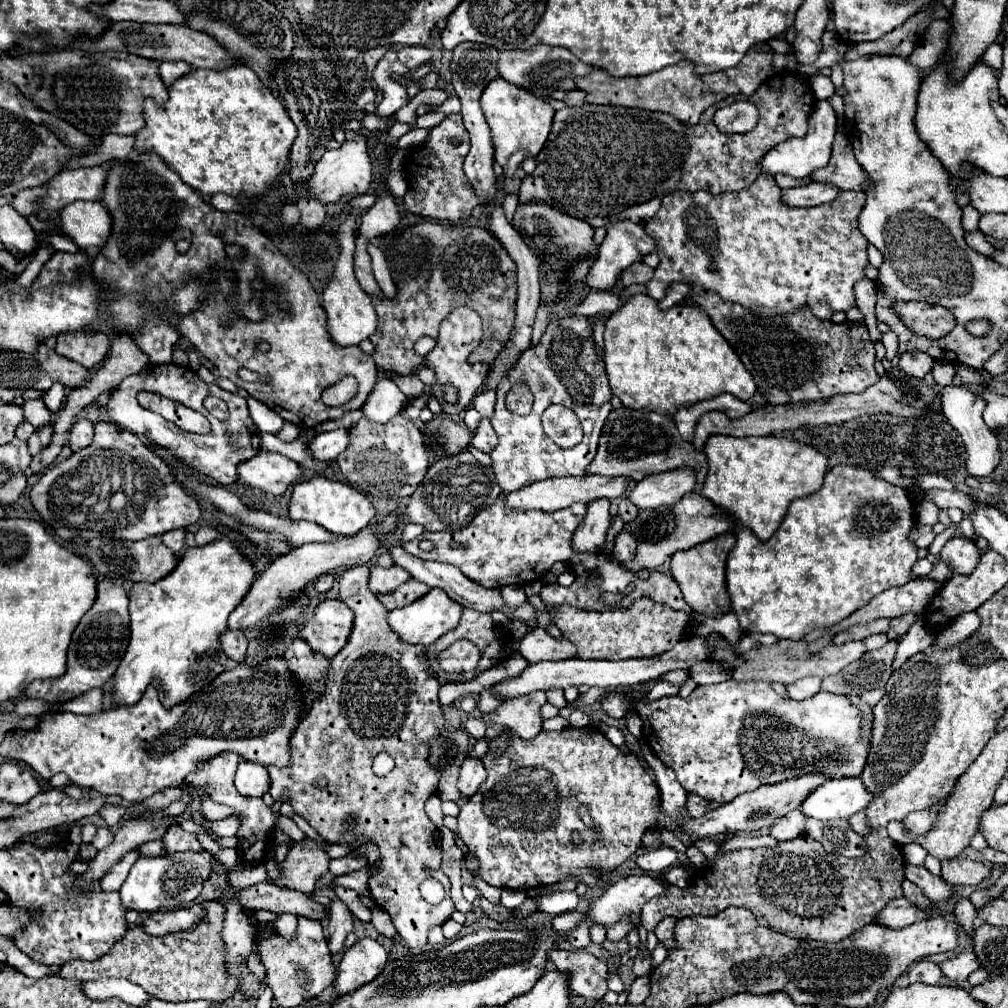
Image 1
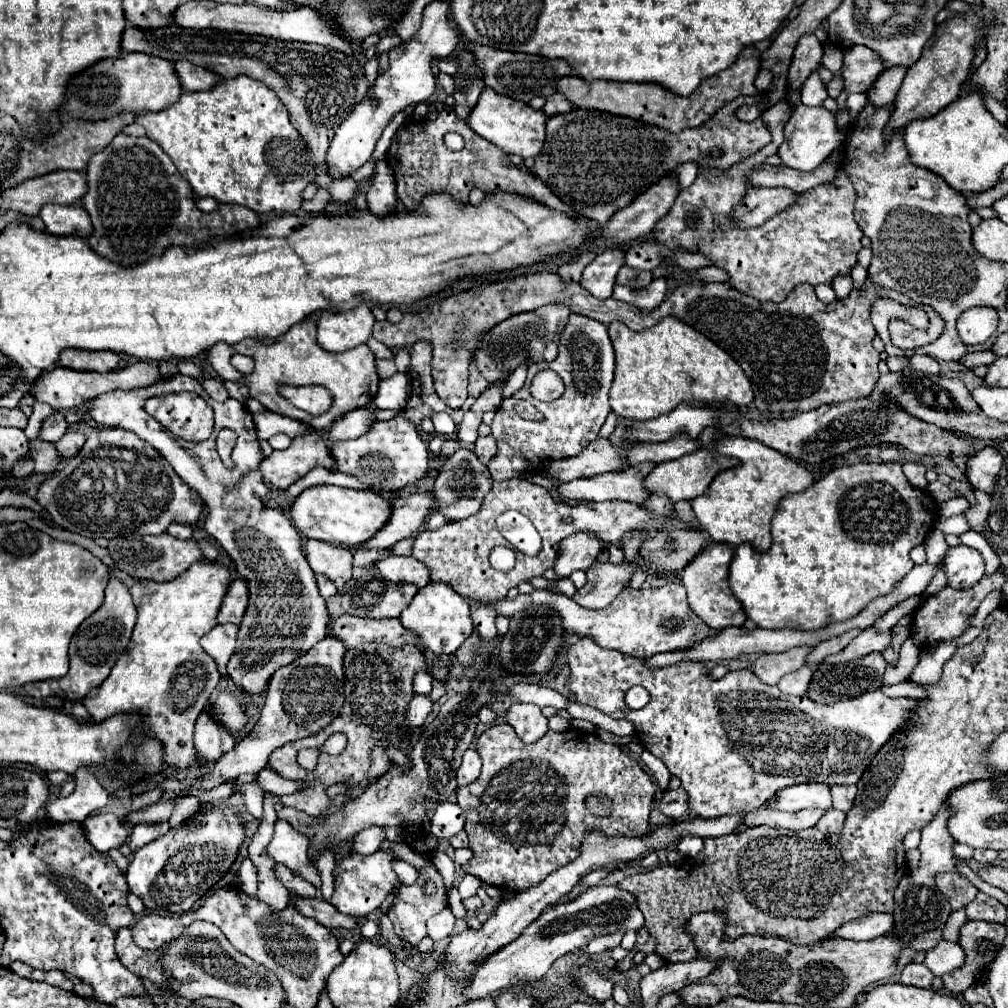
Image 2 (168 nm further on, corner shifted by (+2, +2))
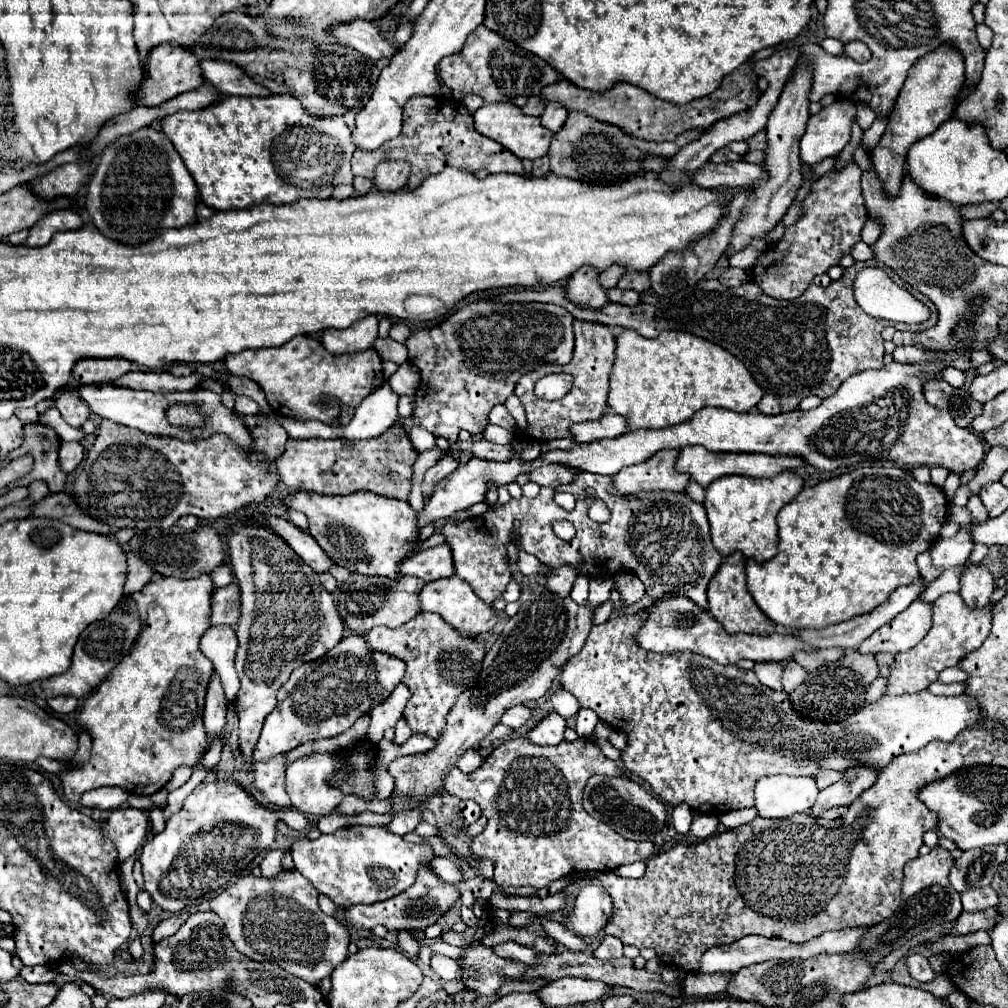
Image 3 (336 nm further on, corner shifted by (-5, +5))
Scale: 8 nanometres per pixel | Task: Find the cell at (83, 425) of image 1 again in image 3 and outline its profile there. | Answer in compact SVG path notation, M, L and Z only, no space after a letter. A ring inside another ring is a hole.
M62 442L60 444L58 464L66 474L70 474L80 464L82 458L84 458L84 446L80 442Z

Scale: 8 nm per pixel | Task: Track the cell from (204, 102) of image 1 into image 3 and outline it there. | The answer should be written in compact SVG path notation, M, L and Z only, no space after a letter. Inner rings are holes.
M270 94L270 96L224 96L220 98L216 104L208 106L208 108L200 108L196 112L176 112L170 114L168 118L162 120L162 132L170 138L170 142L174 144L176 152L180 154L180 158L184 160L188 172L192 174L200 198L206 206L216 208L216 210L238 210L238 208L252 208L256 204L292 204L298 202L302 198L326 198L330 196L332 188L336 184L352 184L352 172L350 172L350 158L352 152L356 150L356 146L350 140L350 128L344 124L342 116L336 118L328 118L328 120L320 120L320 118L312 118L308 116L302 108L300 102L288 94Z

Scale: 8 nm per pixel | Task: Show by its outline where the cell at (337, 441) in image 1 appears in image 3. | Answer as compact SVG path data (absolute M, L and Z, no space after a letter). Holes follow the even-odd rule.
M388 382L382 384L376 392L372 392L372 396L368 396L368 400L360 404L360 408L356 408L350 424L340 428L340 436L350 440L364 440L384 434L398 420L396 402L398 396L388 388Z

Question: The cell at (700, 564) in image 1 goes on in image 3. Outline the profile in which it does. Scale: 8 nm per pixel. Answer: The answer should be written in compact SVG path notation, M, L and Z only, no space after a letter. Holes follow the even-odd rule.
M734 552L732 556L726 556L716 574L712 576L708 584L708 612L724 626L728 634L758 634L758 636L768 636L774 632L774 624L760 612L752 596L746 592L746 574L744 574L744 554Z

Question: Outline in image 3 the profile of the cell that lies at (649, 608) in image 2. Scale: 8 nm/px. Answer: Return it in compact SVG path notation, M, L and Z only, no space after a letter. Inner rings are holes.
M668 594L662 600L654 600L650 608L646 608L646 618L642 628L636 632L636 642L644 650L660 652L660 654L672 654L690 650L702 656L712 658L718 664L736 664L742 658L754 660L754 662L782 662L786 658L792 658L798 650L812 652L814 648L808 648L800 638L788 636L788 634L770 634L770 636L754 636L754 634L726 634L720 622L714 620L708 612L704 612L698 604L694 604L684 594Z

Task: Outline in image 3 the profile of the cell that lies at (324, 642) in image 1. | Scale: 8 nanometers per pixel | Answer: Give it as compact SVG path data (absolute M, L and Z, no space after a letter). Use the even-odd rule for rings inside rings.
M428 612L416 614L416 618L408 620L400 628L376 626L366 634L366 638L372 650L384 650L406 662L408 680L404 680L404 684L412 690L412 698L404 710L406 722L414 734L438 738L444 730L446 716L456 702L456 696L464 692L464 688L472 686L480 674L478 664L482 664L484 658L484 644L476 638L460 636L456 630L448 628L440 616Z

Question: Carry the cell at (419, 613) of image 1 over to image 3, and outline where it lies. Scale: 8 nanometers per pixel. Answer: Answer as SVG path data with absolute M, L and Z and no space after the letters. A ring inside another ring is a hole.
M458 576L428 582L420 592L420 608L422 608L422 612L440 614L446 624L450 624L456 632L460 632L462 636L468 636L468 638L476 638L480 634L492 630L492 626L498 620L494 608L480 602L478 596L472 592L472 588L468 584L464 584L464 580L460 580Z

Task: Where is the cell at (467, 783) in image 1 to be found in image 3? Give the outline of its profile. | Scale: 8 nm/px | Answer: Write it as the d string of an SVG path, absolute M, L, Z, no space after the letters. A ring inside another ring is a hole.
M468 750L468 752L464 752L464 756L460 756L460 760L458 760L458 768L462 770L462 772L466 772L466 774L470 774L470 772L474 772L476 768L480 768L484 764L484 758L480 756L480 752L478 750Z

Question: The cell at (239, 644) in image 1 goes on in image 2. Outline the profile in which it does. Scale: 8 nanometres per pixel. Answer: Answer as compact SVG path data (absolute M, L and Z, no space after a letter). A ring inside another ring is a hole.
M217 625L201 639L201 647L207 655L211 655L217 663L219 673L227 675L227 661L235 651L235 639L237 639L237 625Z

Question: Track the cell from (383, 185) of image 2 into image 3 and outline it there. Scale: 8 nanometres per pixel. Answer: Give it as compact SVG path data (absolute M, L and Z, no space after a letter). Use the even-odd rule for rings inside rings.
M404 160L380 162L376 168L374 190L378 192L402 192L406 190L406 180L410 176L410 164Z

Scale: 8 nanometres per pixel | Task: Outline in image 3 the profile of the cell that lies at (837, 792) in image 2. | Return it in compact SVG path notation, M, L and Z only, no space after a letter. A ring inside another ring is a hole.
M824 770L824 772L820 772L814 780L816 780L818 788L826 788L826 786L842 780L842 774L840 774L840 772L832 772L832 770Z

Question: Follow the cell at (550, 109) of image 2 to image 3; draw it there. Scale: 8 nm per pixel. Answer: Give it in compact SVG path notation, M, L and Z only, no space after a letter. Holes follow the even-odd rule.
M550 102L550 104L546 106L546 110L542 112L540 120L542 120L542 124L544 124L546 128L550 128L552 132L558 132L558 130L562 128L566 116L568 116L568 108L564 108L564 104L560 104L560 102Z

